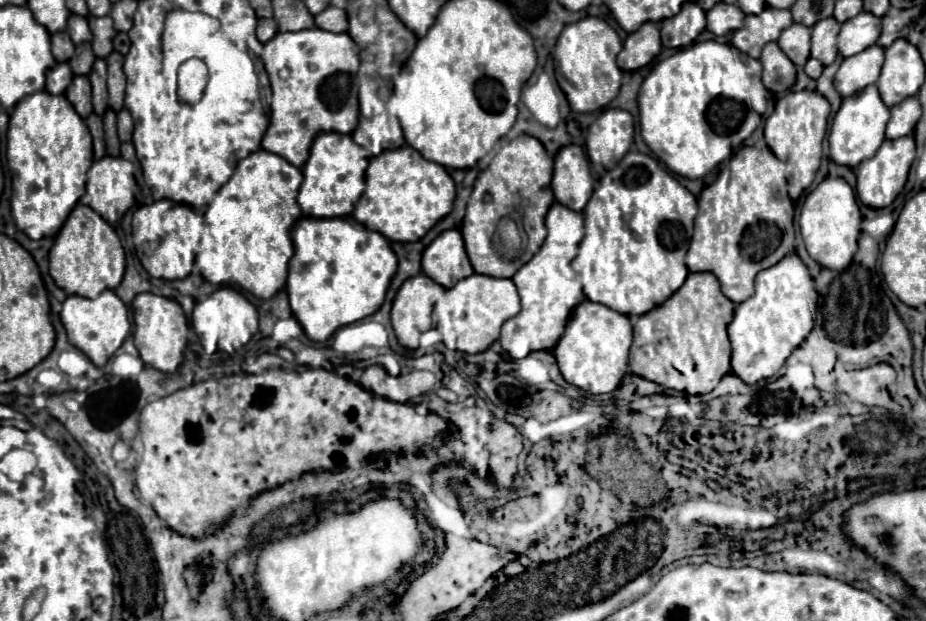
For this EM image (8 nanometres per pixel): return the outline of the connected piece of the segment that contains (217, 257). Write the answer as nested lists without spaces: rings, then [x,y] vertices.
[[[252,113],[247,118],[248,132],[244,132],[244,137],[232,139],[232,157],[242,161],[236,165],[236,171],[228,183],[220,187],[214,201],[202,211],[204,229],[194,251],[192,271],[196,261],[200,274],[208,283],[236,285],[252,293],[256,299],[270,299],[280,289],[284,289],[288,261],[294,255],[290,233],[302,217],[302,211],[296,203],[302,171],[290,165],[284,157],[258,149],[262,139],[254,139],[254,147],[246,149],[246,135],[252,135],[252,129],[258,127],[252,125]]]

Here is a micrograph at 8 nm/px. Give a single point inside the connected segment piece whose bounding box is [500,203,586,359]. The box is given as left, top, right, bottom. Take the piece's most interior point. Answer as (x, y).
(548, 287)

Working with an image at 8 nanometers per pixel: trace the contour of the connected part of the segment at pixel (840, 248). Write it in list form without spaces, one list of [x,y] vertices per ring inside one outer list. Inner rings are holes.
[[[828,177],[812,193],[808,193],[798,223],[806,251],[816,263],[832,271],[842,271],[851,265],[854,253],[858,249],[862,215],[856,203],[856,195],[844,179]]]

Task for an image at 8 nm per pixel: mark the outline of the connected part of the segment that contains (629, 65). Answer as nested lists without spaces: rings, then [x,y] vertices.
[[[644,23],[636,33],[630,33],[624,41],[624,49],[618,55],[618,67],[622,71],[638,71],[652,63],[662,51],[660,29],[656,23]]]

